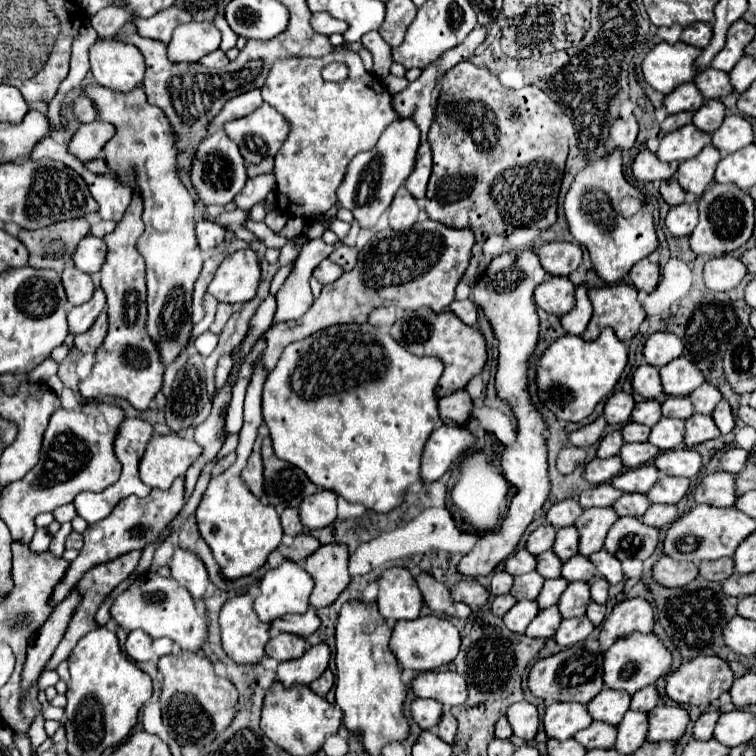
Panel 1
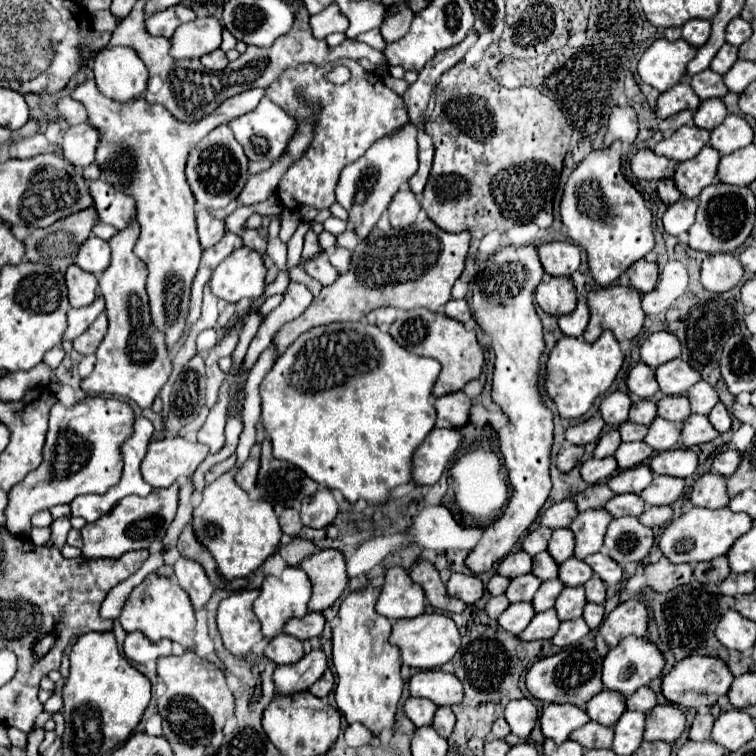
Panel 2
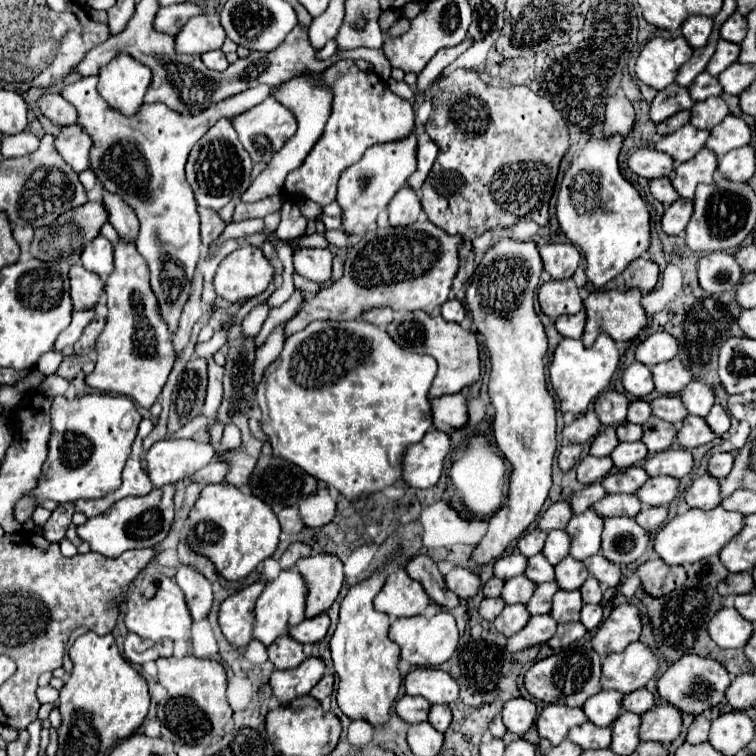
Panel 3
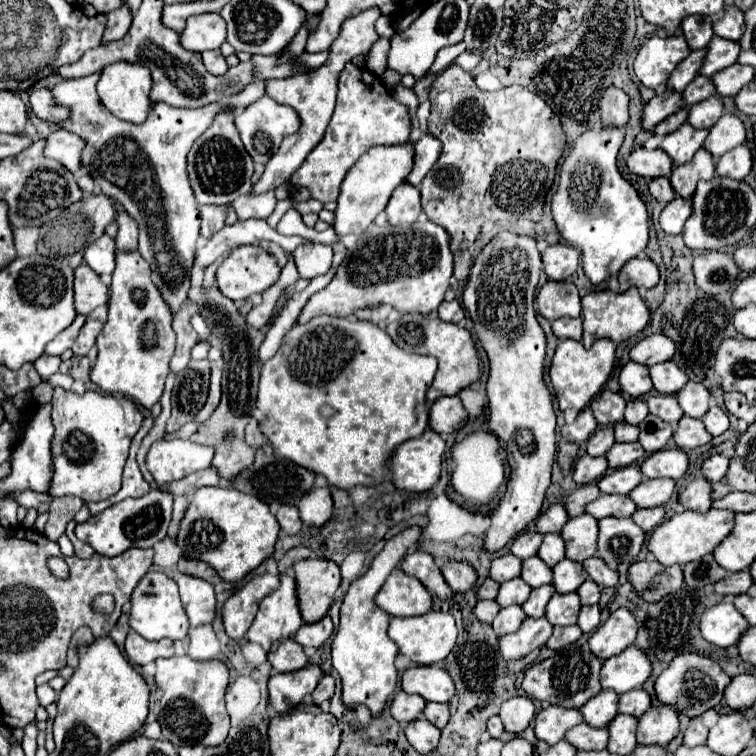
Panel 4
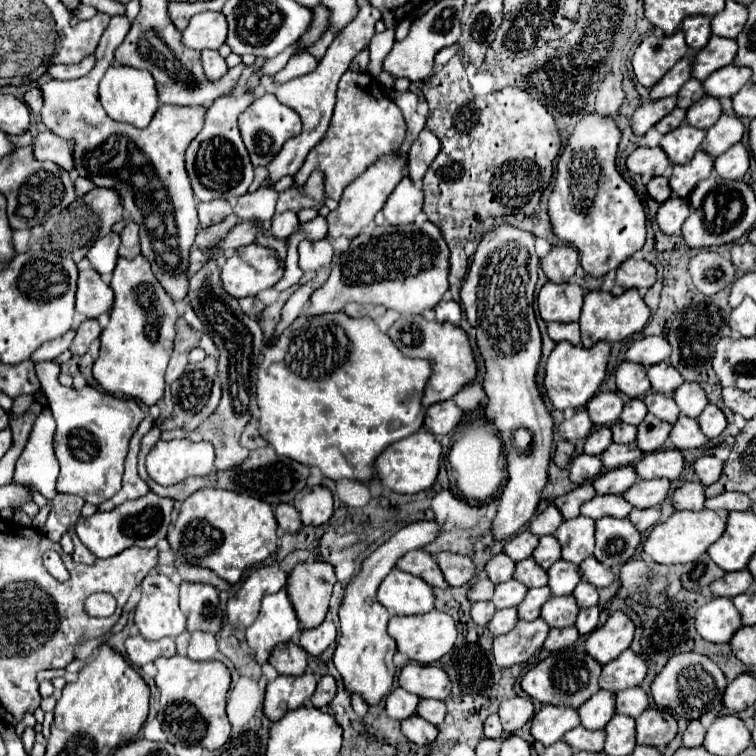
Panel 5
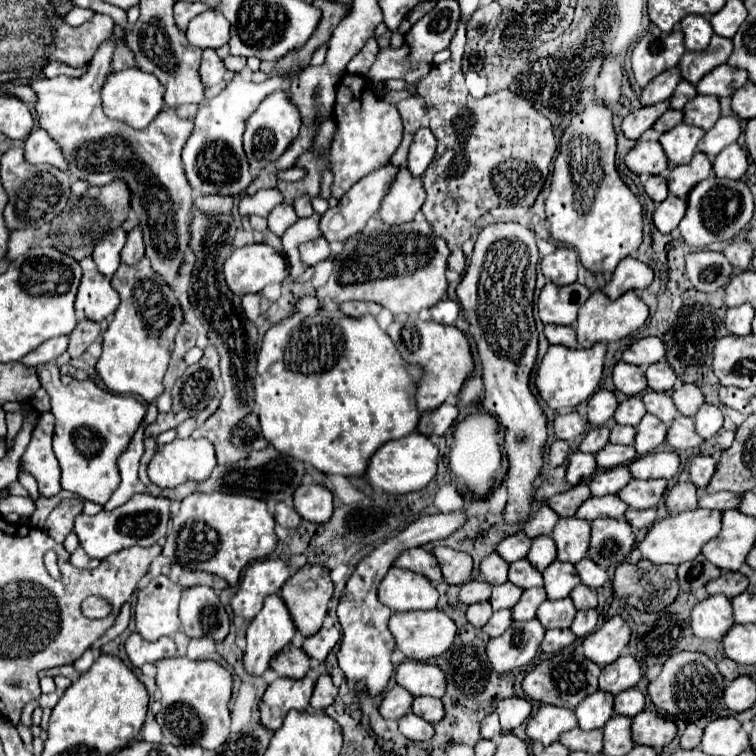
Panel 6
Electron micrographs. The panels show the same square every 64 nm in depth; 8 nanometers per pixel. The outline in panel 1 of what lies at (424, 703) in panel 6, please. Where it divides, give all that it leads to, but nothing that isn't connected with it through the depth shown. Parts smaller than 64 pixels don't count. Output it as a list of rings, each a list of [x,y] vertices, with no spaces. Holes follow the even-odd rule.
[[[444,710],[442,712],[442,716],[440,716],[440,722],[436,724],[436,728],[438,728],[438,736],[444,740],[444,742],[448,742],[448,744],[452,744],[454,742],[454,736],[456,736],[456,718],[450,714],[450,710]]]

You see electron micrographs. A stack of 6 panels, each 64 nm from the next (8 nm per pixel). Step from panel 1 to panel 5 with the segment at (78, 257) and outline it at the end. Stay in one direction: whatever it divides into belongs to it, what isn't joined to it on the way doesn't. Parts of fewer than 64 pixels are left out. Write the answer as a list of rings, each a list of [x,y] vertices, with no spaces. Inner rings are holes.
[[[110,232],[108,236],[94,242],[94,246],[88,252],[88,260],[100,276],[104,276],[104,282],[110,282],[112,272],[118,262],[118,248],[120,248],[120,234]]]

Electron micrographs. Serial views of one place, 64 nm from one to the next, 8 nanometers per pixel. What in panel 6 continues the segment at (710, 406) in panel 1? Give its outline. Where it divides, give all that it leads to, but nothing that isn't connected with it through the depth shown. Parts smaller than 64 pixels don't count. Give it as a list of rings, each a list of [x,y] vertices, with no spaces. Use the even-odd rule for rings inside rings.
[[[694,384],[676,386],[672,390],[672,400],[674,400],[678,412],[684,416],[694,416],[698,412],[700,404],[704,404],[704,396]]]

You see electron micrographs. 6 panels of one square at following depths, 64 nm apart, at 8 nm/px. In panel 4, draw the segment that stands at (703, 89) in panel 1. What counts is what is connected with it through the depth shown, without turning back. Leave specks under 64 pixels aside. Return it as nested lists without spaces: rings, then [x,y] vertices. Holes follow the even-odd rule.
[[[696,76],[684,90],[682,90],[682,98],[684,98],[684,106],[690,108],[696,102],[702,102],[710,96],[714,96],[714,88],[712,88],[712,80],[706,76]]]

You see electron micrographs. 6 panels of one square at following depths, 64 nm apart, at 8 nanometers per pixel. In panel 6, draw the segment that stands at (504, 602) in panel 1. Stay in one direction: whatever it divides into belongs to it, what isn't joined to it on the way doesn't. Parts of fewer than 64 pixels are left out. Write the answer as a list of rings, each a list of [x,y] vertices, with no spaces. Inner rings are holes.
[[[488,602],[472,604],[472,606],[468,606],[468,610],[466,610],[468,622],[470,622],[472,626],[476,626],[476,628],[482,628],[482,626],[490,620],[490,616],[492,616],[492,606],[490,606]]]

